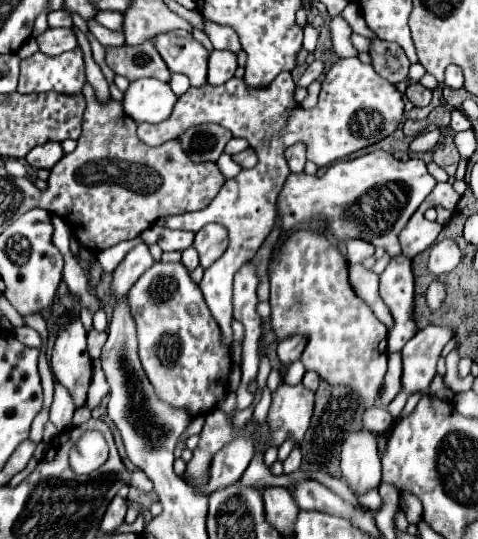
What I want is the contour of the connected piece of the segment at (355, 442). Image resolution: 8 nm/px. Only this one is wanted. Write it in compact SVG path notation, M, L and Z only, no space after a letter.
M358 431L348 435L340 451L342 477L356 495L364 495L370 489L378 489L382 483L382 463L378 445L370 431Z

